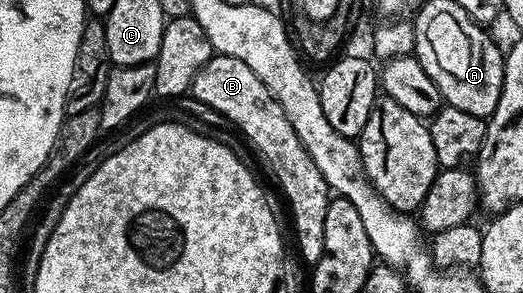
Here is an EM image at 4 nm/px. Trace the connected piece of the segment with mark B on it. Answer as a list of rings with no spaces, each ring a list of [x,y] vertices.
[[[215,54],[207,61],[205,68],[197,72],[190,93],[195,94],[196,103],[213,108],[232,127],[235,125],[271,161],[275,178],[291,205],[291,218],[295,221],[295,238],[299,241],[300,256],[307,264],[321,260],[325,244],[325,208],[329,208],[332,195],[327,189],[325,176],[321,176],[317,164],[313,164],[281,104],[257,76],[257,72],[253,72],[249,64],[233,60],[233,56]]]

